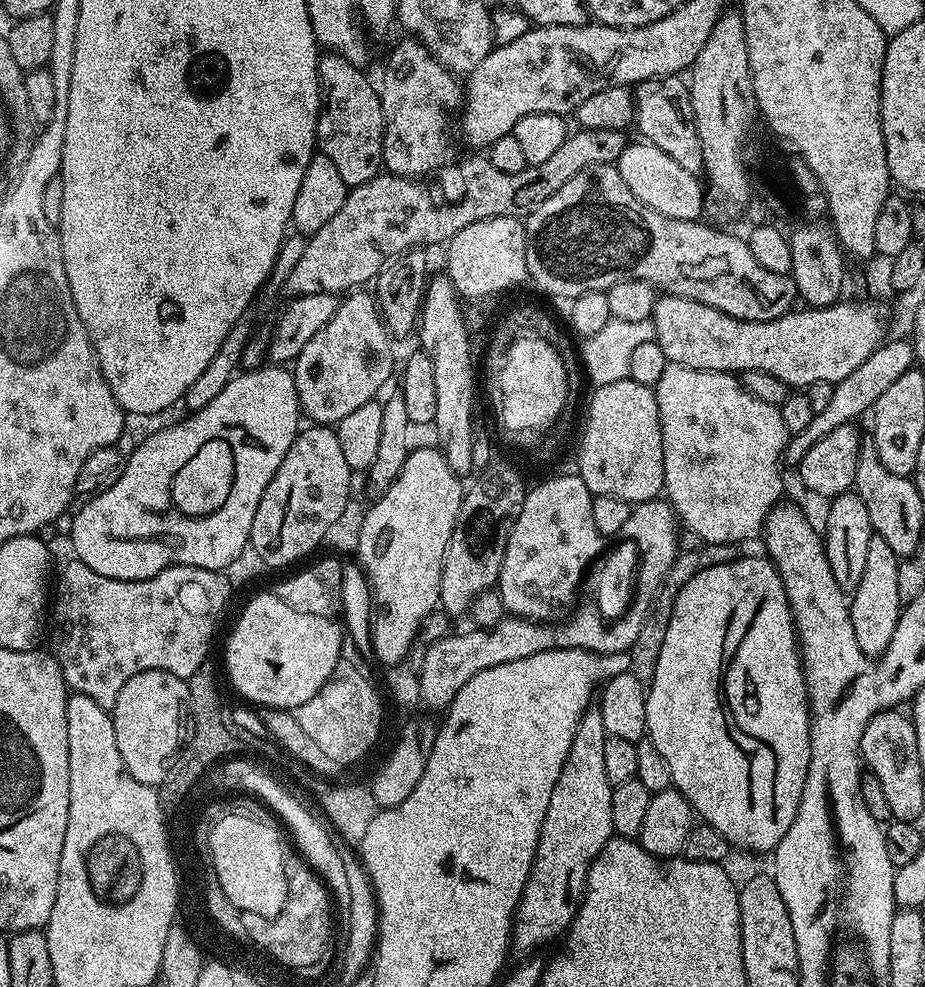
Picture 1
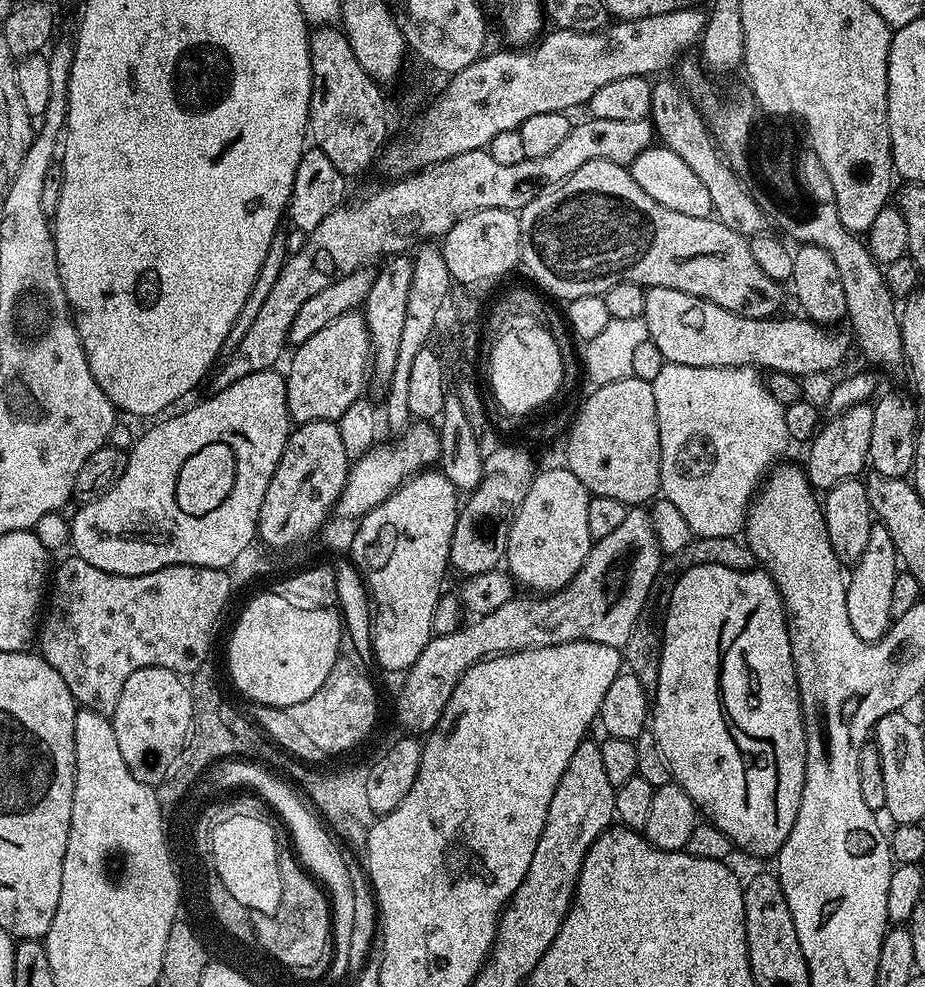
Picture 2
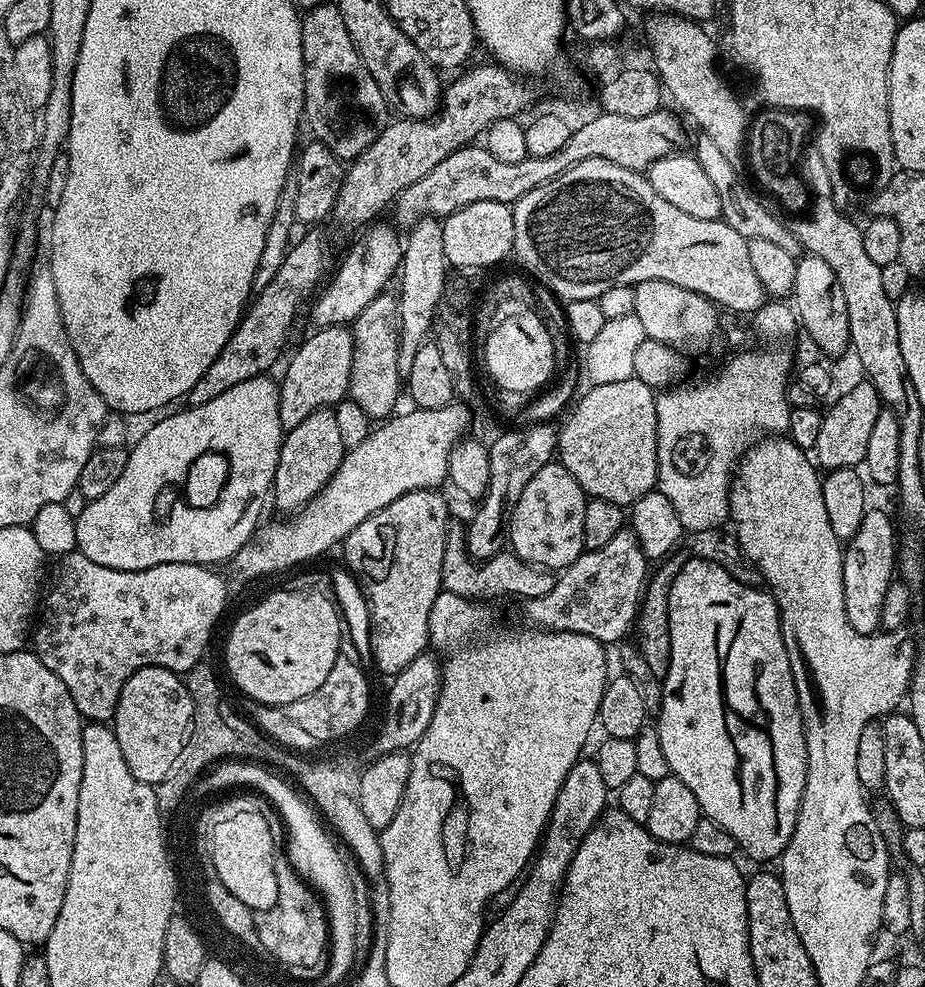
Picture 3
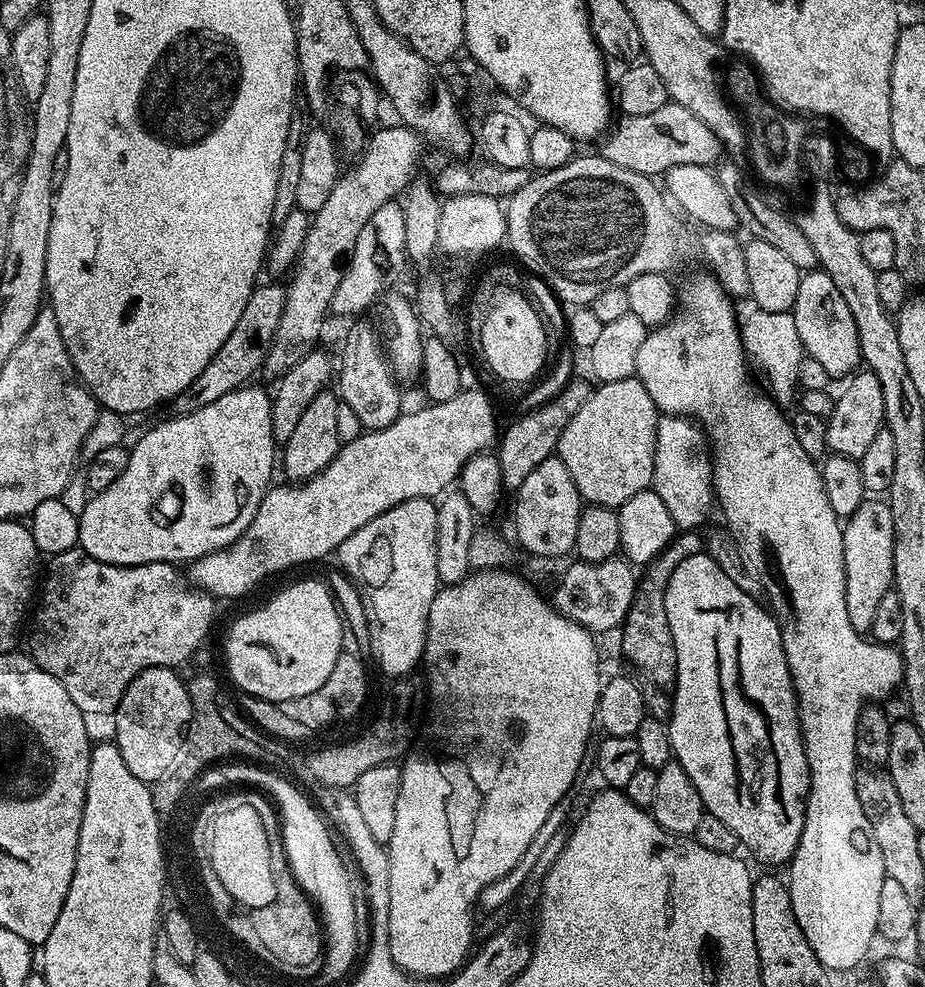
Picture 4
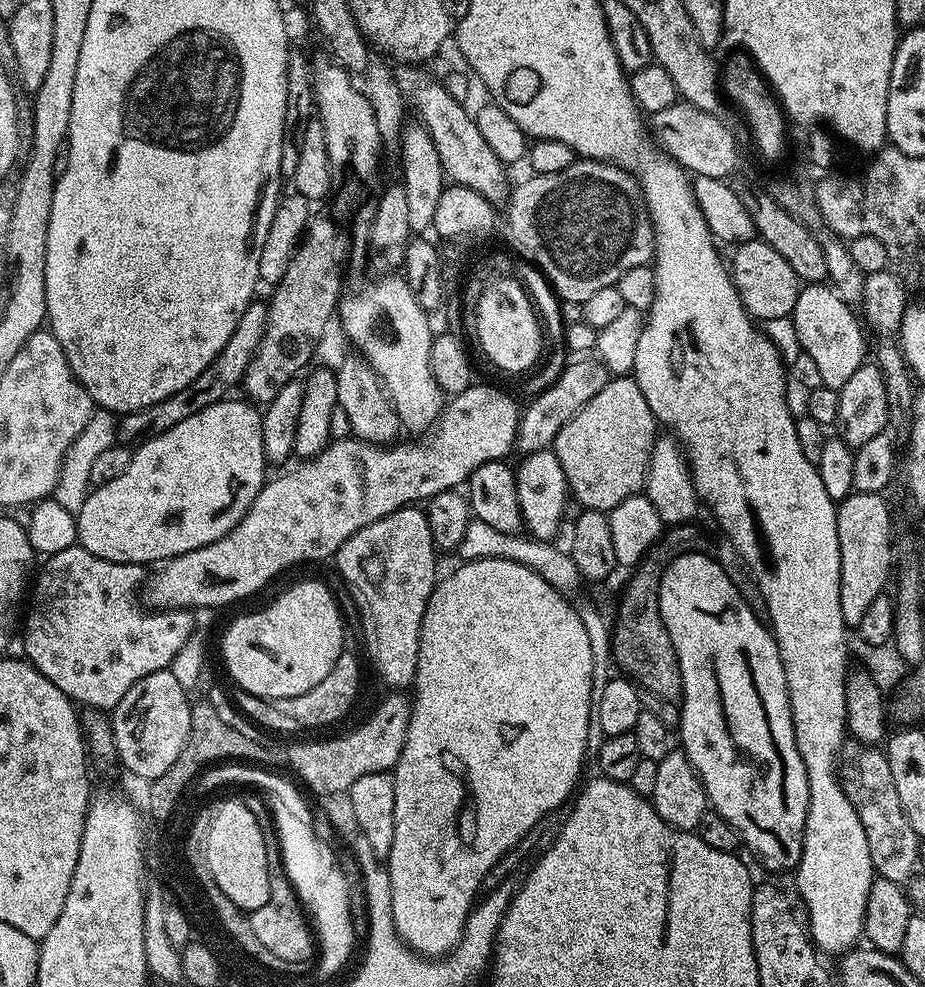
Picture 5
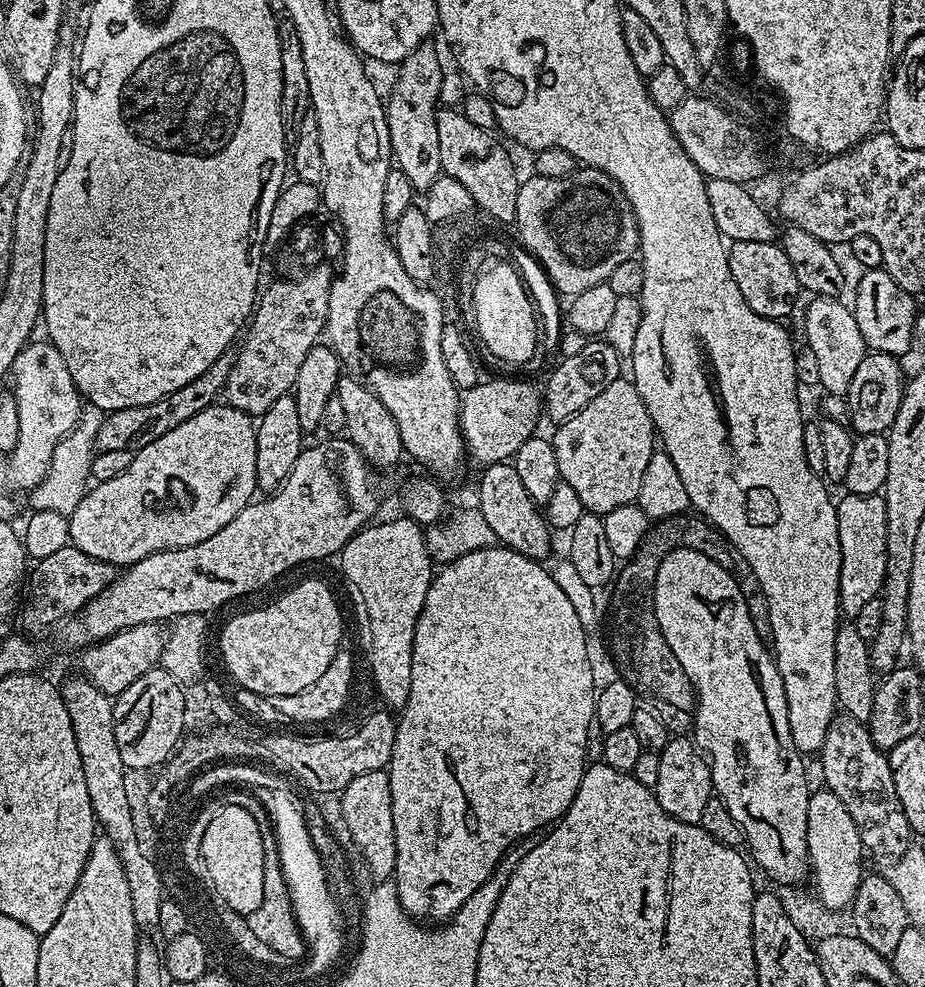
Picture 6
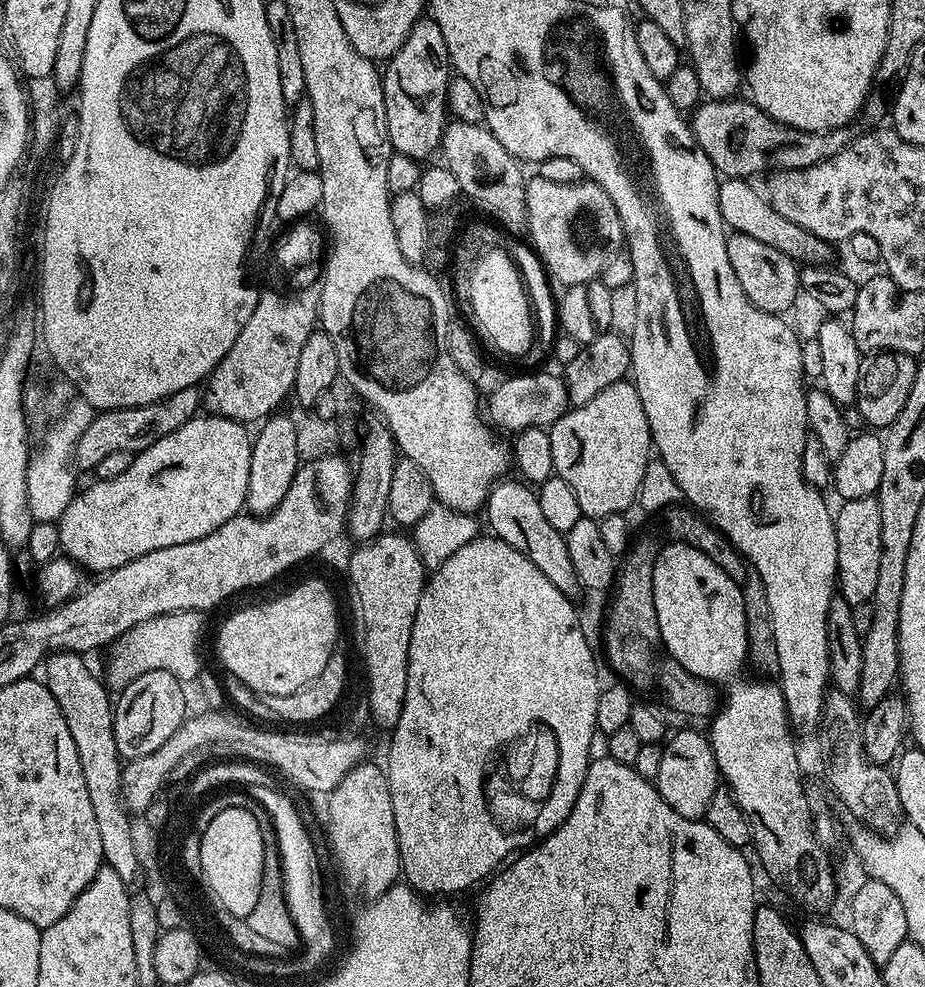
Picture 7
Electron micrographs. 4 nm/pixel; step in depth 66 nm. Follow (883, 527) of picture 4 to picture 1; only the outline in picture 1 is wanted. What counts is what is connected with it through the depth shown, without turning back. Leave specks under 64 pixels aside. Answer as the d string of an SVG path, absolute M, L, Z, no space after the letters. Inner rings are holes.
M872 535L870 547L866 553L866 570L862 570L862 582L858 582L858 586L854 589L848 609L850 610L850 622L854 625L854 642L862 649L862 654L873 658L883 656L886 646L890 646L890 640L901 631L902 602L898 598L900 562L901 557L896 556L894 550L890 550L886 538Z

